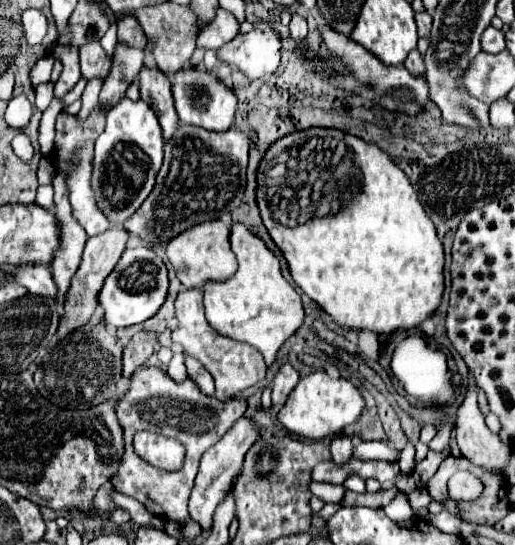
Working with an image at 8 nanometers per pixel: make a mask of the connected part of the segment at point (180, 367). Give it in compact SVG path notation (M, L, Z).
M176 352L174 356L172 356L172 360L170 360L170 364L168 364L168 370L166 370L166 374L176 382L176 384L180 384L180 382L184 382L186 378L188 378L188 374L186 374L186 366L184 366L184 356L182 356L182 352Z

